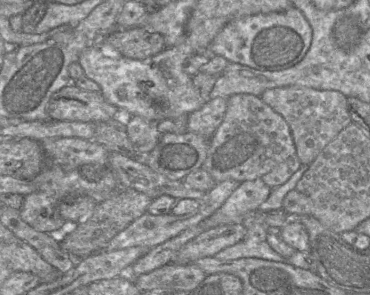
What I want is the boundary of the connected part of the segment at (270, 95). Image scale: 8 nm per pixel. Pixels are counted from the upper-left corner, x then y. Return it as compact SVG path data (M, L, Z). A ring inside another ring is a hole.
M304 86L267 89L261 99L279 113L289 125L301 164L310 165L321 150L351 123L347 97L336 90L317 90Z

